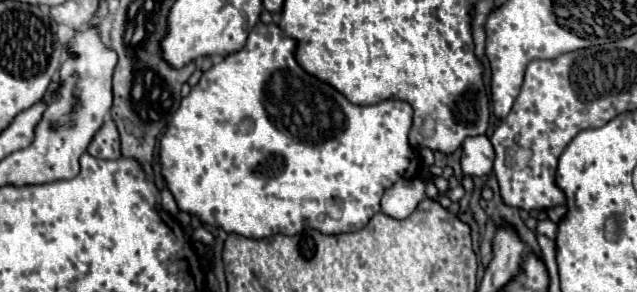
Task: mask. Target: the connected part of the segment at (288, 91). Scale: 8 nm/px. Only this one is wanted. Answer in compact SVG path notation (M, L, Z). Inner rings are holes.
M258 22L254 30L248 34L246 46L234 54L228 54L210 70L206 70L200 82L190 90L178 112L174 114L168 130L160 140L160 162L162 162L162 176L178 204L180 210L198 216L202 222L220 226L226 232L236 232L248 238L266 238L272 234L286 234L294 236L306 228L320 230L322 234L340 234L340 232L354 232L364 228L372 214L380 208L380 198L386 188L390 188L400 178L416 178L420 170L420 158L408 144L408 132L412 126L412 108L402 100L384 100L372 106L358 106L348 102L340 92L332 86L324 84L316 76L308 74L296 60L298 42L290 38L278 24L262 24Z

